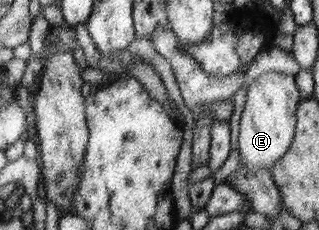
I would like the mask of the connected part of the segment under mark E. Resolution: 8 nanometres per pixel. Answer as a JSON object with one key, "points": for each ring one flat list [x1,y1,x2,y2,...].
{"points":[[268,71,257,77,247,93,238,137,240,165,248,171,270,170,288,153,292,142,295,141,296,109,303,96,300,94,295,75,275,71]]}

